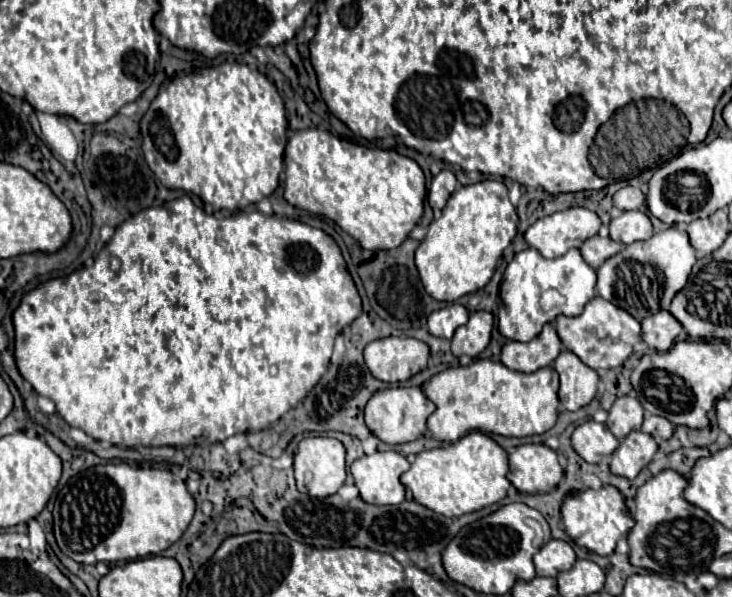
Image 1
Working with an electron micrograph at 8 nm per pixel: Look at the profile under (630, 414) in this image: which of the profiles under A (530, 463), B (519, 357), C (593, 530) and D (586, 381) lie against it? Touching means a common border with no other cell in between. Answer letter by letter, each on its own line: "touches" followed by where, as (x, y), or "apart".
A: apart
B: apart
C: apart
D: apart

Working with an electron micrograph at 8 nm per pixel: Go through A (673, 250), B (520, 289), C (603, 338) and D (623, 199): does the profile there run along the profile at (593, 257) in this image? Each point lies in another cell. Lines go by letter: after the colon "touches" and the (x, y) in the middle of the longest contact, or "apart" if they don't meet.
A: touches (606, 259)
B: touches (586, 261)
C: apart
D: apart

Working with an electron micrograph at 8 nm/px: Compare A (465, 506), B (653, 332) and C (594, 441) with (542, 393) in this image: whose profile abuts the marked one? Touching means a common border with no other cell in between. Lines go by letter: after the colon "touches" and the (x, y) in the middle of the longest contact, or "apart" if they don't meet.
A: touches (460, 438)
B: apart
C: apart

